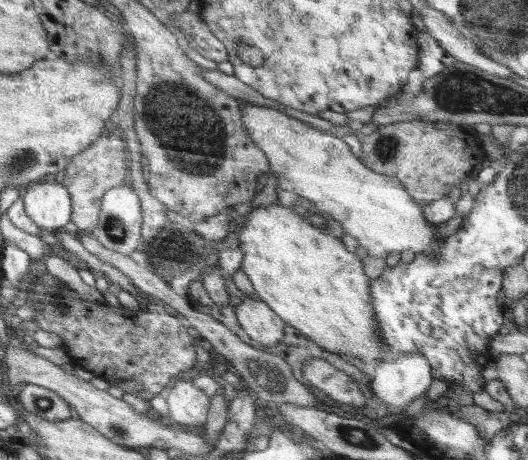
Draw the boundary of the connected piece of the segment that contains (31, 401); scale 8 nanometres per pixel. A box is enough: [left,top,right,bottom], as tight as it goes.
[16,384,70,421]

